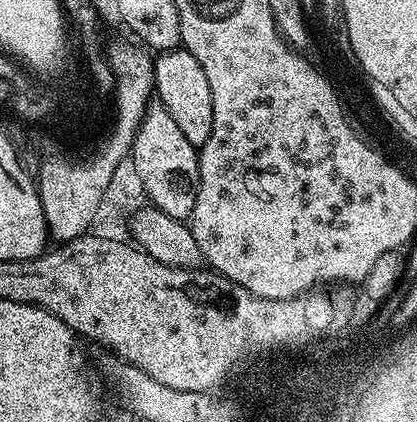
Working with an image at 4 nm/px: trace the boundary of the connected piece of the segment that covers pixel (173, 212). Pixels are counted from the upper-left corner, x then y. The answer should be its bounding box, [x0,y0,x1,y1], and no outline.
[132,102,200,221]

